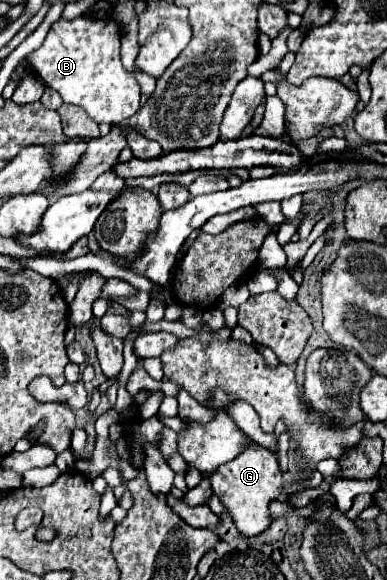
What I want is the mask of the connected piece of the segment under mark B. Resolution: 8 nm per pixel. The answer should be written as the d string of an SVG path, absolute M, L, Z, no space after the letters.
M76 17L72 21L60 19L58 23L52 25L44 45L38 51L30 53L26 59L34 65L34 71L46 81L46 85L50 85L60 93L64 103L84 107L84 111L96 123L118 125L120 121L132 117L140 109L140 87L136 79L130 77L130 73L122 67L120 61L120 27L116 25L116 21L86 19L86 17Z

